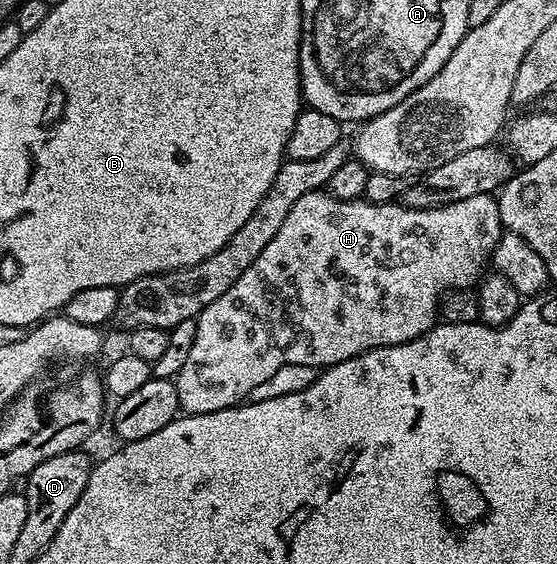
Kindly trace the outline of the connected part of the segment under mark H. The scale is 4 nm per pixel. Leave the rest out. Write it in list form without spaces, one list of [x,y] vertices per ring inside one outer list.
[[[325,189],[312,191],[299,197],[299,201],[291,205],[291,213],[283,217],[283,225],[279,225],[279,233],[275,233],[275,237],[267,241],[267,249],[263,249],[263,253],[259,253],[259,257],[251,261],[243,277],[239,277],[239,281],[235,281],[235,285],[231,285],[231,289],[227,289],[227,293],[223,293],[219,301],[211,301],[211,305],[207,305],[207,309],[203,309],[197,316],[195,345],[191,345],[191,353],[187,356],[183,369],[179,369],[179,373],[175,376],[181,411],[187,415],[202,415],[236,407],[248,400],[251,389],[255,389],[255,385],[267,381],[267,377],[272,377],[275,369],[283,369],[283,365],[311,365],[324,369],[333,366],[334,363],[342,363],[351,357],[362,355],[370,349],[399,345],[426,335],[438,322],[439,304],[445,292],[472,288],[482,278],[486,270],[484,267],[487,267],[490,262],[502,233],[497,200],[492,194],[467,197],[467,201],[455,201],[431,209],[406,207],[401,201],[368,203],[364,197],[343,201],[329,194]]]

